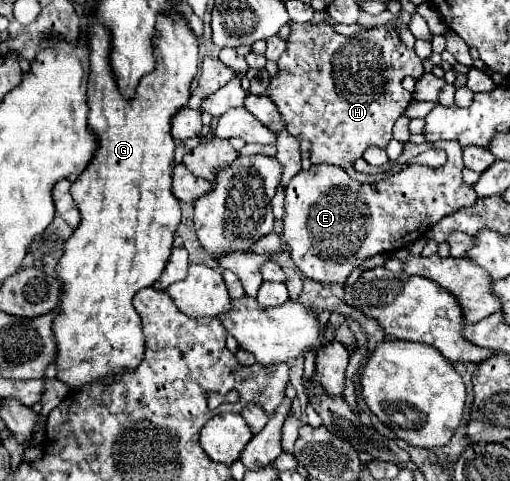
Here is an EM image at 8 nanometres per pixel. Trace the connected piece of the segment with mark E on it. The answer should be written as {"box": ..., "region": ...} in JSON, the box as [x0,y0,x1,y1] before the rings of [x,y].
{"box":[283,140,477,285],"region":[[[440,140],[434,143],[447,153],[445,167],[425,167],[409,165],[403,171],[389,175],[377,183],[357,183],[343,167],[333,165],[311,165],[307,171],[299,171],[291,183],[285,187],[285,217],[283,217],[283,241],[289,247],[291,259],[299,271],[319,283],[339,283],[343,285],[353,269],[357,269],[365,259],[379,253],[393,253],[409,247],[421,239],[429,227],[441,221],[445,215],[455,213],[461,207],[469,207],[477,201],[475,191],[461,179],[463,169],[463,149],[454,140]]]}

